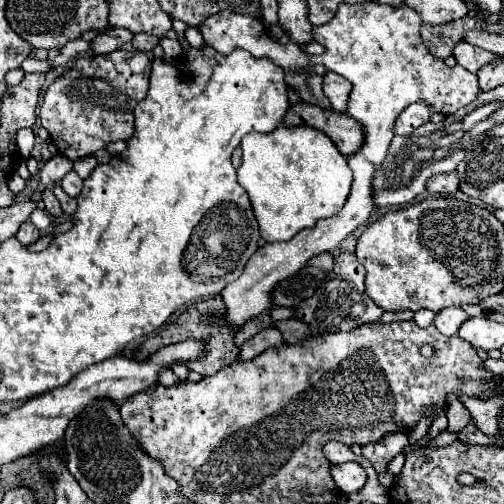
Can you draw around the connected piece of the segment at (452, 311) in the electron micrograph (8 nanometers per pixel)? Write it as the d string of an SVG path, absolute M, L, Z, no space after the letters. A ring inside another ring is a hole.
M444 308L444 310L436 312L434 324L444 336L454 336L458 332L460 324L464 324L466 318L468 316L464 316L462 308Z

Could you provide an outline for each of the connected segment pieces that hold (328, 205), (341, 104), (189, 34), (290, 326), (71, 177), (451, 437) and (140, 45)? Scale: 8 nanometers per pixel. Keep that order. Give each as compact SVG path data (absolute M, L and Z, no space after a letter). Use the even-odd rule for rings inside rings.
M278 126L268 134L250 132L242 138L240 148L244 152L244 160L242 160L242 166L238 168L238 182L250 196L254 216L258 216L256 220L260 224L260 236L266 242L290 240L300 230L312 228L320 218L330 218L344 206L350 194L352 170L348 168L346 158L338 152L334 142L316 128Z
M326 72L324 94L336 112L346 112L346 102L348 102L350 90L352 90L352 84L344 76L340 76L336 72Z
M190 27L185 31L185 39L190 46L196 49L202 49L205 45L204 39L198 27Z
M298 318L280 320L280 322L274 322L274 326L282 332L282 336L284 336L284 340L288 344L298 344L304 336L310 334L310 328L302 320L298 320Z
M70 170L70 172L60 180L60 186L62 186L62 190L64 190L68 196L76 198L76 196L80 194L80 190L82 190L82 178L80 178L74 170Z
M448 428L446 430L442 430L430 444L428 444L428 448L434 448L434 446L448 446L448 444L452 444L454 440L456 440L456 432L450 432Z
M134 34L132 38L132 46L140 52L150 52L156 44L158 44L158 38L152 34Z

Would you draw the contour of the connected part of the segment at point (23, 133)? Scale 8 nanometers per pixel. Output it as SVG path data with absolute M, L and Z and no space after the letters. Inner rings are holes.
M22 128L20 132L16 132L16 146L18 146L20 154L24 158L28 158L32 152L32 146L34 146L34 132L28 128Z

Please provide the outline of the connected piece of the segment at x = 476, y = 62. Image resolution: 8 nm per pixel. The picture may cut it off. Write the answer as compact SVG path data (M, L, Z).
M460 42L456 44L452 56L456 58L456 64L466 68L468 72L478 72L484 64L488 64L488 60L494 60L496 56L488 50L482 50L474 44L468 44L468 42Z

